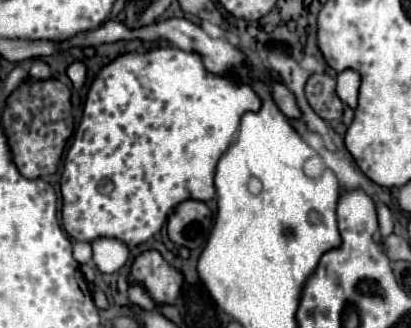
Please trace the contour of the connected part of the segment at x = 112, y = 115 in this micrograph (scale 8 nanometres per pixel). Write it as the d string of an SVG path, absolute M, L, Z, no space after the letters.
M164 47L164 49L152 49L144 55L140 53L128 53L122 55L118 59L114 59L110 65L106 65L98 77L94 79L88 97L86 97L86 105L84 105L84 115L80 121L80 127L76 129L74 135L74 143L70 145L68 153L66 153L66 161L64 161L64 173L60 179L62 185L62 225L66 229L66 233L74 239L74 241L94 241L98 237L114 237L124 241L126 245L134 247L138 243L148 241L152 235L156 235L162 225L168 219L168 213L180 205L186 199L198 199L198 201L210 201L214 197L214 171L216 171L216 163L220 159L220 155L224 155L224 151L230 147L234 133L238 131L240 125L240 117L246 111L258 111L262 107L260 97L254 93L254 89L250 85L244 83L236 83L230 77L218 77L212 75L204 69L204 63L200 59L200 55L196 53L186 53L180 51L178 47Z

